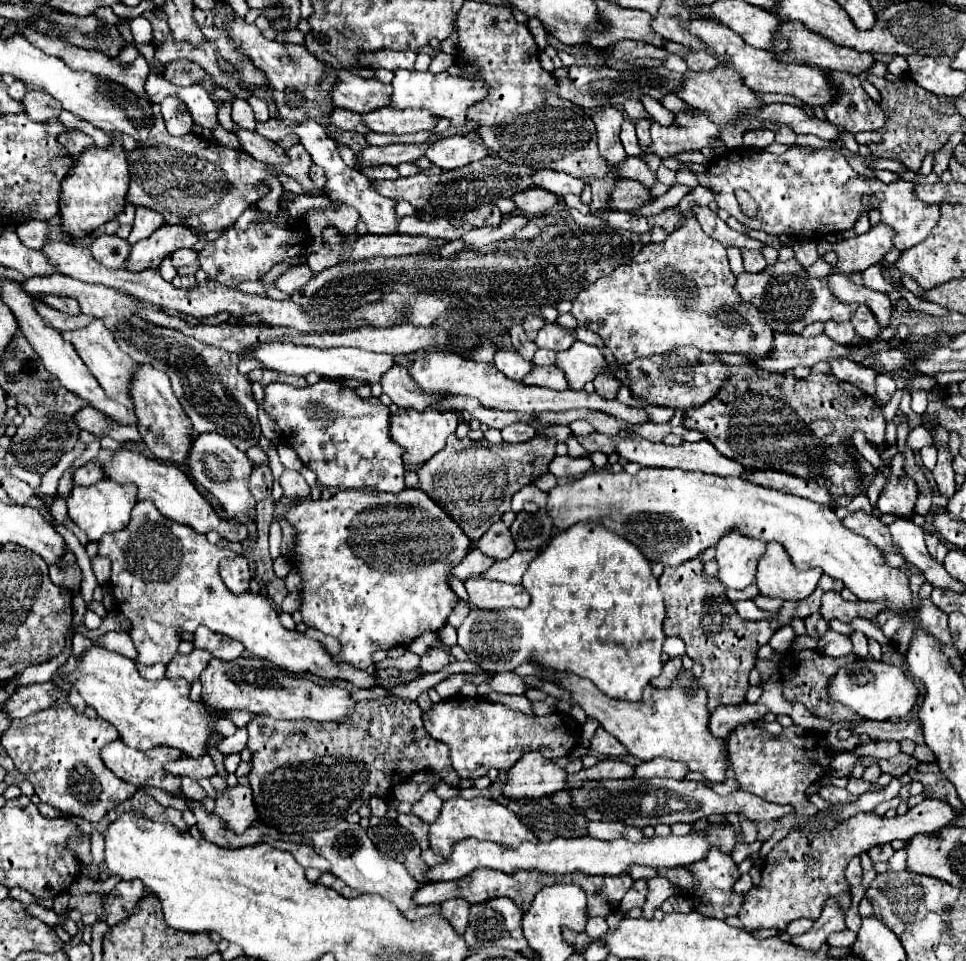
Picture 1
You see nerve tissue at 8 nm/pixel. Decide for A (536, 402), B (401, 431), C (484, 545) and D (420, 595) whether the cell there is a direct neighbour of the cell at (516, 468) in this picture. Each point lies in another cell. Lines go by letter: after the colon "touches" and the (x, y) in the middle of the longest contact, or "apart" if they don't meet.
A: apart
B: touches (436, 452)
C: touches (487, 529)
D: touches (447, 514)

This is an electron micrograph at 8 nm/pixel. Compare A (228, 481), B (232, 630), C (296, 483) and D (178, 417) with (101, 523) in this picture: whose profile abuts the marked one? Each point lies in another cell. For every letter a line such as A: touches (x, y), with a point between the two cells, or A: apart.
A: apart
B: touches (122, 528)
C: apart
D: apart

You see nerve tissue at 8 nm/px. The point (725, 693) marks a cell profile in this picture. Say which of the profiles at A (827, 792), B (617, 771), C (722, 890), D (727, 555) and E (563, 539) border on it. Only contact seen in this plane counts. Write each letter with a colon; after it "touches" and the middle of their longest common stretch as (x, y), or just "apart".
A: apart
B: apart
C: apart
D: touches (719, 580)
E: touches (665, 606)

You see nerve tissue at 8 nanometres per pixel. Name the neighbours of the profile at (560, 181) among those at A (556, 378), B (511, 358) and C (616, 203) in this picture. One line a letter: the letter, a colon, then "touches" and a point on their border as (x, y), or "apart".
A: apart
B: apart
C: apart

